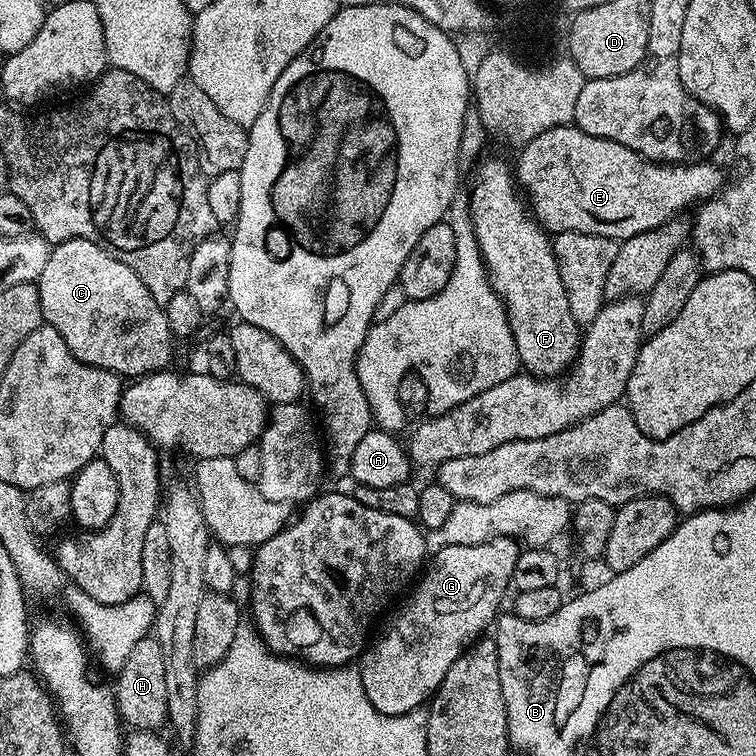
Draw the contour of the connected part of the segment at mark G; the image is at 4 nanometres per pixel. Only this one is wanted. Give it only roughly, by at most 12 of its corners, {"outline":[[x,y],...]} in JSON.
{"outline":[[521,545],[446,546],[358,657],[387,716],[424,708],[497,619]]}

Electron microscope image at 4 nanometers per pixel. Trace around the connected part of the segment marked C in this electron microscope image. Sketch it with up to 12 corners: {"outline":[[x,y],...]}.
{"outline":[[89,239],[55,245],[36,285],[82,363],[171,365],[165,307]]}

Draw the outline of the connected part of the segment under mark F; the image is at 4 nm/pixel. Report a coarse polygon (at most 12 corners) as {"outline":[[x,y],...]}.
{"outline":[[479,161],[470,195],[488,279],[521,365],[567,373],[582,326],[513,165]]}

